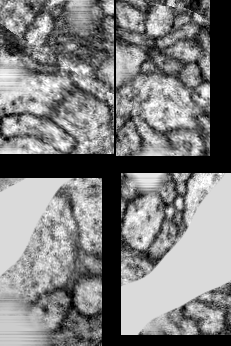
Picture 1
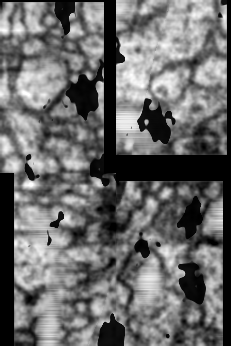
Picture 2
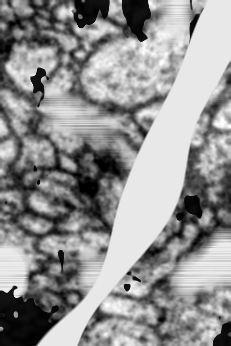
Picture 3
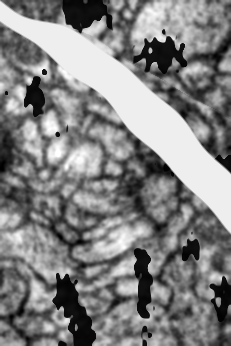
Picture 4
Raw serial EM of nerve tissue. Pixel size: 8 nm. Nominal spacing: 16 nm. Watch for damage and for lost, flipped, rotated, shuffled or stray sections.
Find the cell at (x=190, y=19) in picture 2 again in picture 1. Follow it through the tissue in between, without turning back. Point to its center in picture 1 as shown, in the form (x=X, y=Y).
(x=39, y=250)

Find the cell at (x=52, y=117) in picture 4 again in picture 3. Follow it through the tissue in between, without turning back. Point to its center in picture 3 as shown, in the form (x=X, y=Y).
(x=0, y=126)

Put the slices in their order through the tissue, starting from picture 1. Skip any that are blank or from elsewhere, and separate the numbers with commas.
1, 2, 3, 4

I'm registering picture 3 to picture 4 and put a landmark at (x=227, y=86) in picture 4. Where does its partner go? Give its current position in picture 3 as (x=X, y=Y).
(x=222, y=145)

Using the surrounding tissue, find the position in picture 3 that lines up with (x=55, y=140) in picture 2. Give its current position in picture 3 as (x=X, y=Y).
(x=45, y=120)

